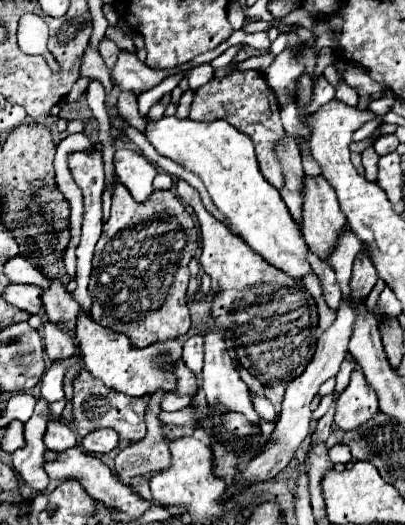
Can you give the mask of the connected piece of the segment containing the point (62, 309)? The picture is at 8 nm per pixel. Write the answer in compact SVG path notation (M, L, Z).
M53 280L51 288L43 290L43 308L49 322L57 324L61 330L71 334L73 344L77 348L75 354L81 356L79 340L75 334L75 326L77 326L77 318L81 316L81 310L79 310L79 304L71 298L71 294L65 290L65 286L59 280Z

